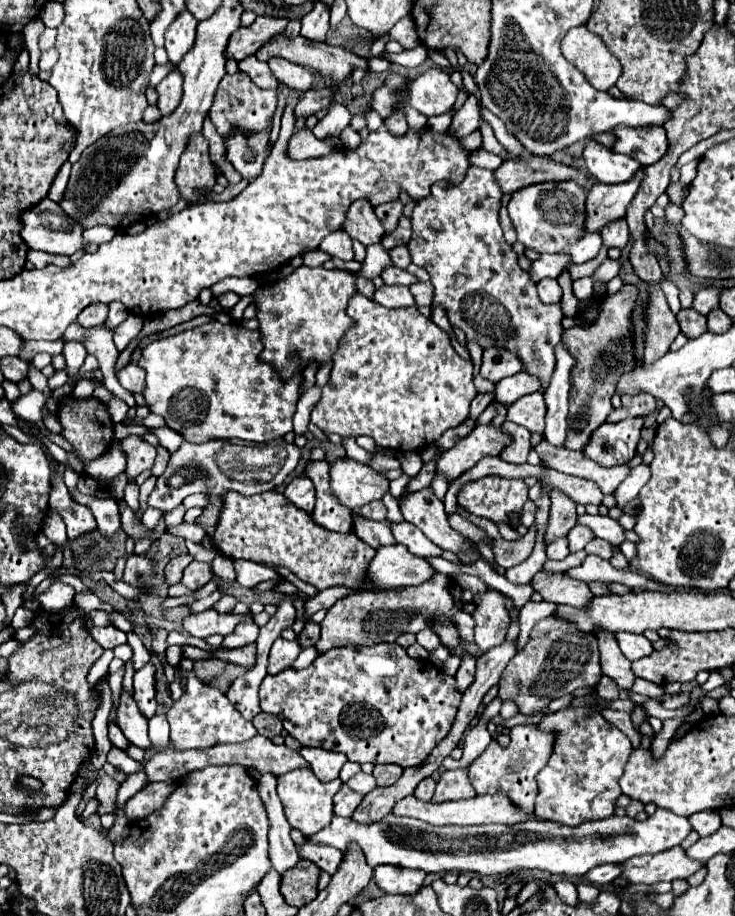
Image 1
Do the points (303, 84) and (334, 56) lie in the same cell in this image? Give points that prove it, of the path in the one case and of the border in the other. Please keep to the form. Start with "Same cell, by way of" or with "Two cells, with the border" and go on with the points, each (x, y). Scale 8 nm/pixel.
Two cells, with the border (268, 62), (269, 59), (282, 57), (287, 59), (287, 61), (291, 61), (291, 63), (310, 68), (317, 75)

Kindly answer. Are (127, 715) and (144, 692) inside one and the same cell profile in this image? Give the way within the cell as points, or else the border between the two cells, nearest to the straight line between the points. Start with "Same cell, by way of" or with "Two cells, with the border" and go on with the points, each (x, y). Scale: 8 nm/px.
Two cells, with the border (132, 695), (133, 699), (137, 702), (137, 705), (139, 706), (140, 712), (144, 715), (144, 718), (148, 718)

